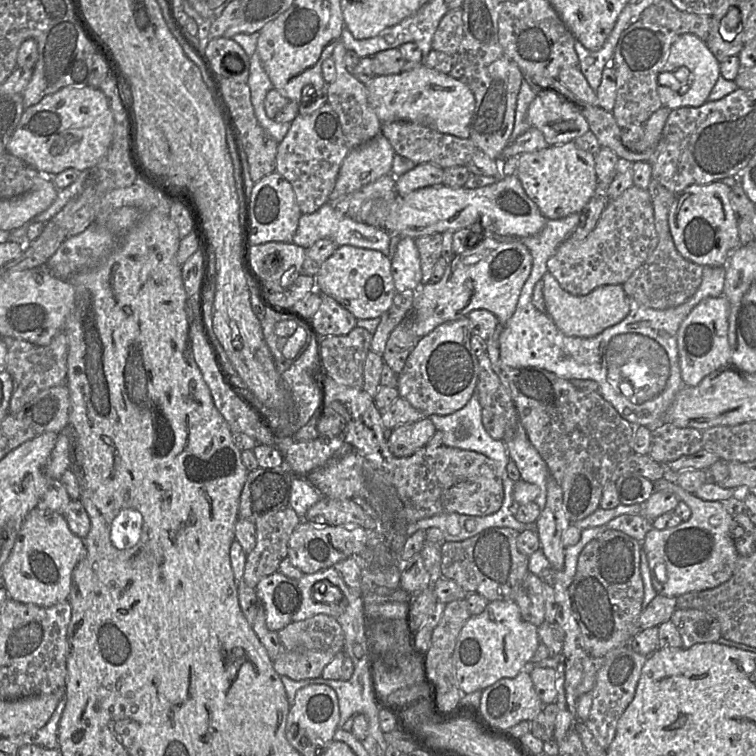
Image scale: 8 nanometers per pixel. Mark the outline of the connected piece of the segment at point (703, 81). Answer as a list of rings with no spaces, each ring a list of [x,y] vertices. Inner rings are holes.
[[[693,34],[679,35],[672,44],[668,58],[660,73],[674,73],[677,69],[685,67],[693,75],[693,81],[684,94],[679,94],[668,86],[658,84],[657,93],[661,104],[670,110],[674,110],[681,107],[699,107],[706,103],[712,88],[720,77],[719,65],[720,62],[709,50],[706,42]]]

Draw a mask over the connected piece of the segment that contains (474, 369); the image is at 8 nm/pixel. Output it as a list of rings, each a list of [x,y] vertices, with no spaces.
[[[462,317],[443,323],[418,339],[398,374],[399,396],[424,415],[446,416],[462,409],[472,397],[479,376],[478,357],[470,346],[470,322]]]

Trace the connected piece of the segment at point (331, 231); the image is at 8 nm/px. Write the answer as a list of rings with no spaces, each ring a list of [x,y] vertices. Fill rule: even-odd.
[[[326,203],[311,214],[303,214],[293,236],[292,243],[305,249],[320,239],[331,239],[338,246],[350,245],[359,248],[372,249],[391,257],[401,236],[393,235],[384,229],[358,222],[335,209],[331,203]]]

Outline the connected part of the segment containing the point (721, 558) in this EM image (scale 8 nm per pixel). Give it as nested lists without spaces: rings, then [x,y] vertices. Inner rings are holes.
[[[665,478],[653,482],[654,491],[669,491],[691,509],[691,517],[679,525],[658,530],[652,528],[644,538],[652,584],[658,594],[678,597],[688,592],[715,588],[733,575],[737,553],[732,529],[734,520],[721,501],[704,501]]]

